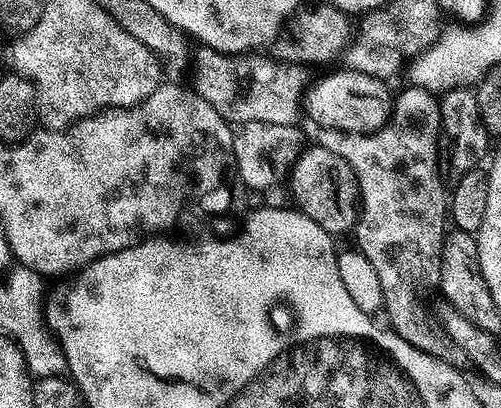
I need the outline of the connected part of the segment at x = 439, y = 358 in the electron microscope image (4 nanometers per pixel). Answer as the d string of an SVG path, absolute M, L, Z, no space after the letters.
M408 84L405 85L405 90L395 95L394 98L394 117L389 121L387 126L380 130L376 130L373 134L347 134L341 130L334 128L326 128L325 126L316 126L316 138L314 138L315 145L326 148L326 152L334 152L334 156L342 156L342 160L346 160L346 164L350 164L350 168L356 177L356 188L358 191L358 217L354 227L354 235L356 234L356 242L354 242L355 249L359 250L362 256L366 256L366 260L370 260L370 264L374 264L374 272L378 272L378 280L382 280L382 288L384 289L384 305L383 309L388 310L388 318L390 321L390 328L402 340L406 340L406 344L410 344L414 348L418 348L421 354L428 354L437 362L445 362L447 366L457 372L464 372L464 369L469 369L470 363L466 352L462 352L462 348L458 348L451 340L445 336L444 331L437 326L433 319L424 311L422 303L416 300L416 289L419 286L435 287L440 281L440 257L442 256L442 244L444 243L444 236L446 233L446 215L448 214L448 198L446 197L446 186L440 183L442 179L441 158L442 151L440 149L440 103L437 95L431 94L428 90L423 90L417 86Z

